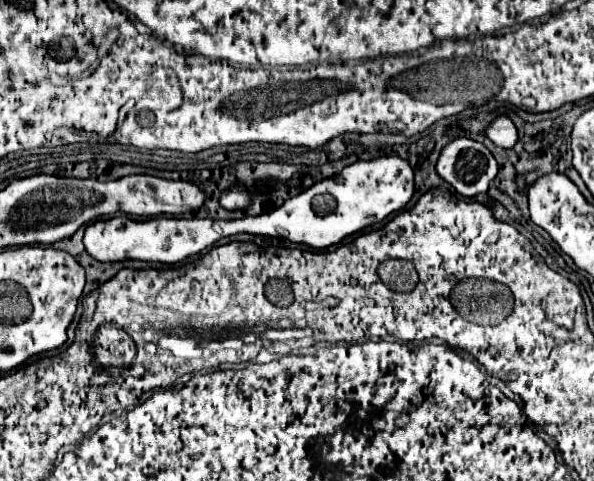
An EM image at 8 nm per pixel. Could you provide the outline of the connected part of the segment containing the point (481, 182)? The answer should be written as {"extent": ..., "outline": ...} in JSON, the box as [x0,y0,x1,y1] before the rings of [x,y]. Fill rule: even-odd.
{"extent":[437,137,499,197],"outline":[[[457,137],[449,145],[445,145],[439,155],[439,161],[437,161],[439,177],[445,179],[449,185],[453,185],[457,189],[457,193],[461,193],[463,197],[475,197],[479,193],[487,193],[497,171],[499,171],[499,165],[495,161],[493,153],[483,143],[467,139],[467,137]]]}

